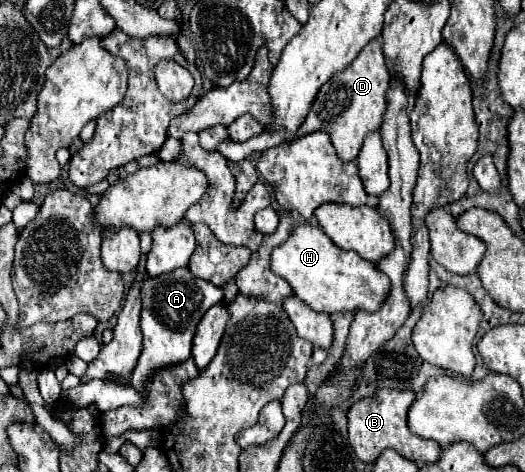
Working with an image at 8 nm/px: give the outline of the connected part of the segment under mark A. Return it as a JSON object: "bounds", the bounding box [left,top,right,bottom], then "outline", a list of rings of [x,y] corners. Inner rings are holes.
{"bounds":[127,268,223,392],"outline":[[[177,268],[169,274],[147,278],[147,282],[143,282],[141,294],[143,294],[143,312],[141,312],[143,352],[127,382],[127,386],[135,388],[137,392],[147,390],[157,372],[183,364],[185,360],[191,358],[197,324],[201,322],[209,306],[223,302],[223,288],[215,286],[209,280],[195,278],[187,268]]]}

